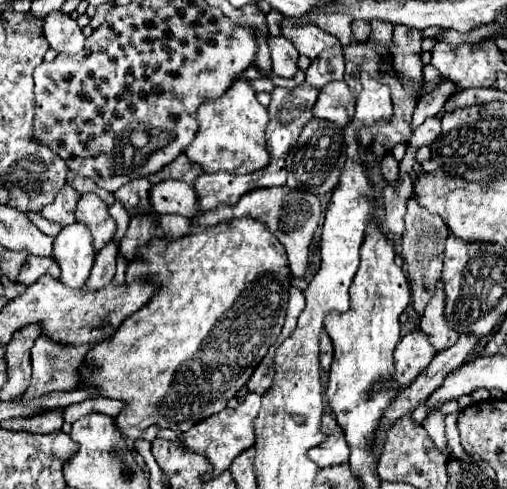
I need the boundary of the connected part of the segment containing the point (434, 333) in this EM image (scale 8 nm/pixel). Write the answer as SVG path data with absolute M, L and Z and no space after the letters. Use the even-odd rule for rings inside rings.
M441 279L435 285L433 297L429 299L429 305L425 307L419 327L425 329L425 333L429 335L431 343L435 345L437 351L451 347L459 337L457 331L449 329L449 323L445 321L445 291L441 285Z

